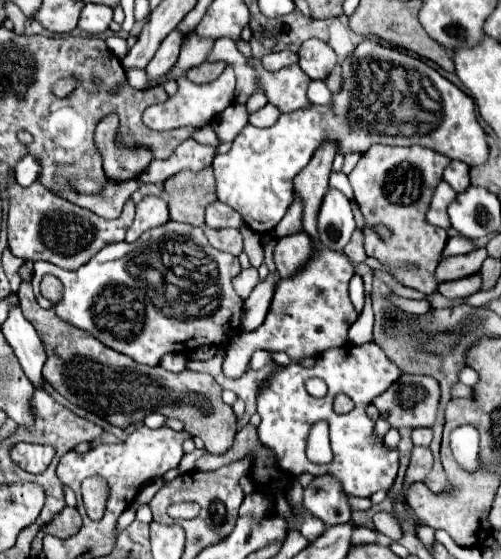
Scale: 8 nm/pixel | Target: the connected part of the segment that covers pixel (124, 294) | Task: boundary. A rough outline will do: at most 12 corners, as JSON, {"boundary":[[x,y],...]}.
{"boundary":[[168,220],[102,248],[58,318],[156,366],[240,332],[236,256]]}

